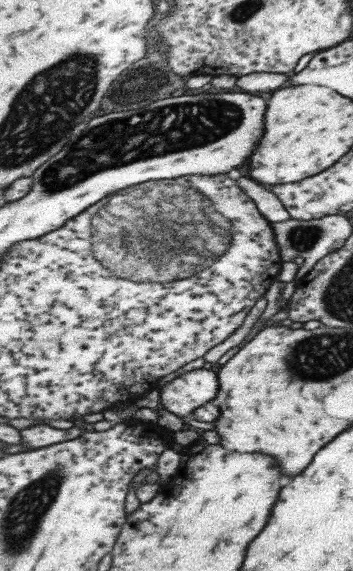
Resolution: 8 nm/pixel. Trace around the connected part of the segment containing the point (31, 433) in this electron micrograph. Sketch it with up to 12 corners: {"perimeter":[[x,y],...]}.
{"perimeter":[[46,424],[30,426],[20,432],[22,450],[48,448],[72,440],[80,426],[68,430]]}

